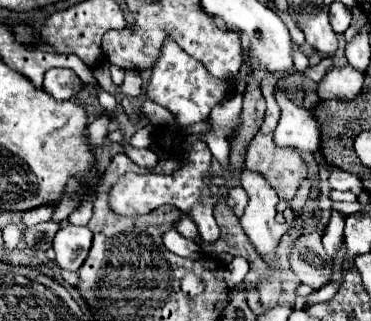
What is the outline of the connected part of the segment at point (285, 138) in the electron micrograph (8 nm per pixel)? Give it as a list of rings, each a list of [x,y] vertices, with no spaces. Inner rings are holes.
[[[277,90],[275,100],[281,108],[281,120],[275,130],[275,144],[291,146],[299,152],[315,152],[319,148],[319,124],[311,110],[297,106],[285,92]]]

